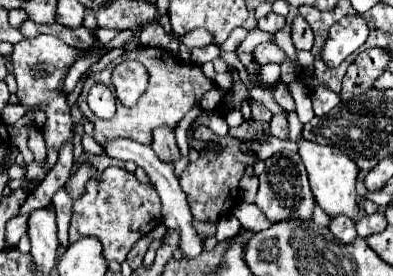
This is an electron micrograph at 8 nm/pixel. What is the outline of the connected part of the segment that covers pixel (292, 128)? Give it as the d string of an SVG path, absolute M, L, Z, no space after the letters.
M295 112L289 114L289 138L291 140L299 140L299 156L307 168L307 176L309 176L309 186L311 192L317 200L317 204L329 214L347 214L351 218L357 216L359 206L357 206L357 192L355 192L355 182L357 182L357 174L359 168L355 166L355 162L351 162L351 158L347 158L347 154L343 154L341 150L333 148L333 146L321 146L317 142L309 142L309 140L301 140L301 122L297 118Z

